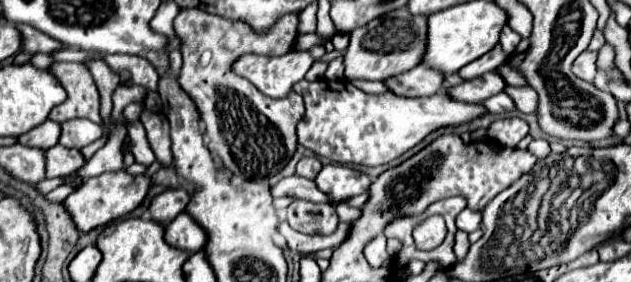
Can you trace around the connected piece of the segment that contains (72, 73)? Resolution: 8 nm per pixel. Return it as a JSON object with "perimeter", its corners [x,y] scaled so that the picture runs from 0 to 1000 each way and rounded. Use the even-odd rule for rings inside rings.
{"perimeter":[[[87,220],[81,248],[87,248],[109,348],[97,376],[87,376],[78,418],[87,433],[103,433],[117,418],[141,418],[147,433],[160,433],[157,326],[141,241],[122,220]]]}

